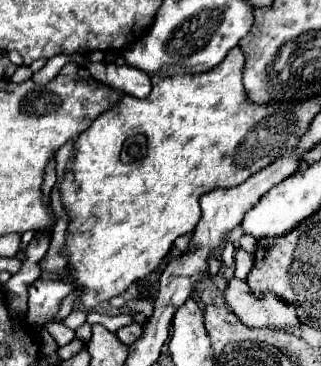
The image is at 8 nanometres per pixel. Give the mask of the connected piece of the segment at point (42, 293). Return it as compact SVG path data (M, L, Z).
M37 278L33 286L29 286L29 314L25 322L33 326L43 326L45 322L53 320L63 298L74 288L74 284L68 284L59 278Z

